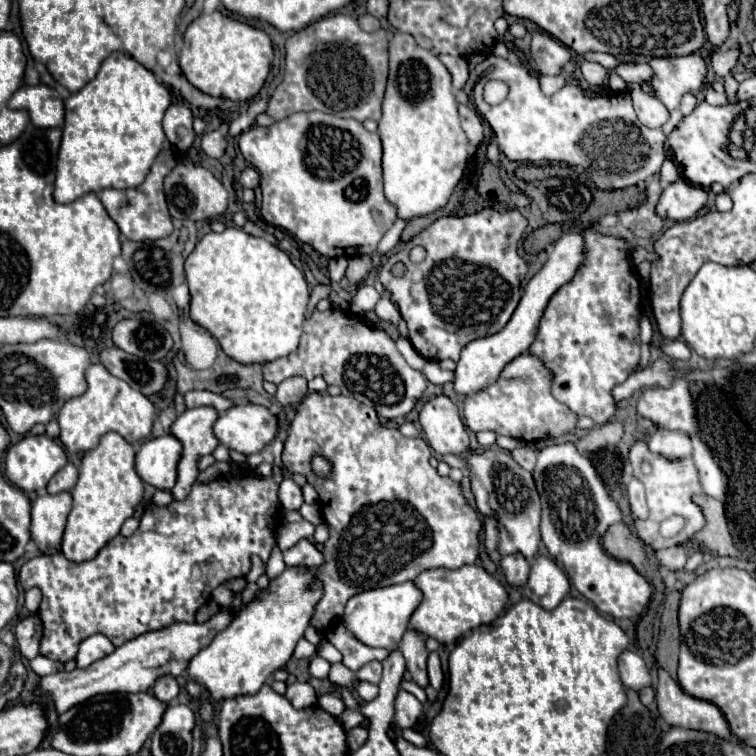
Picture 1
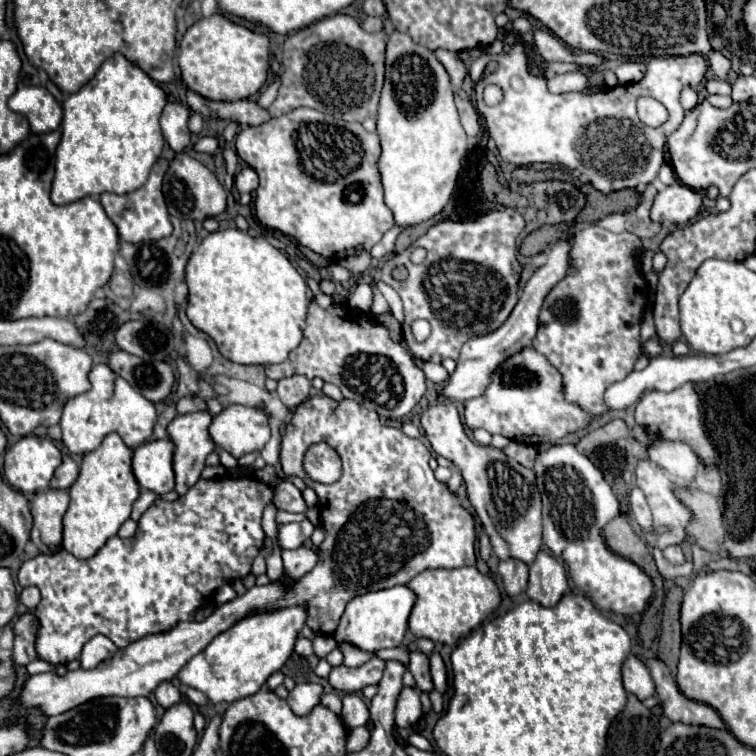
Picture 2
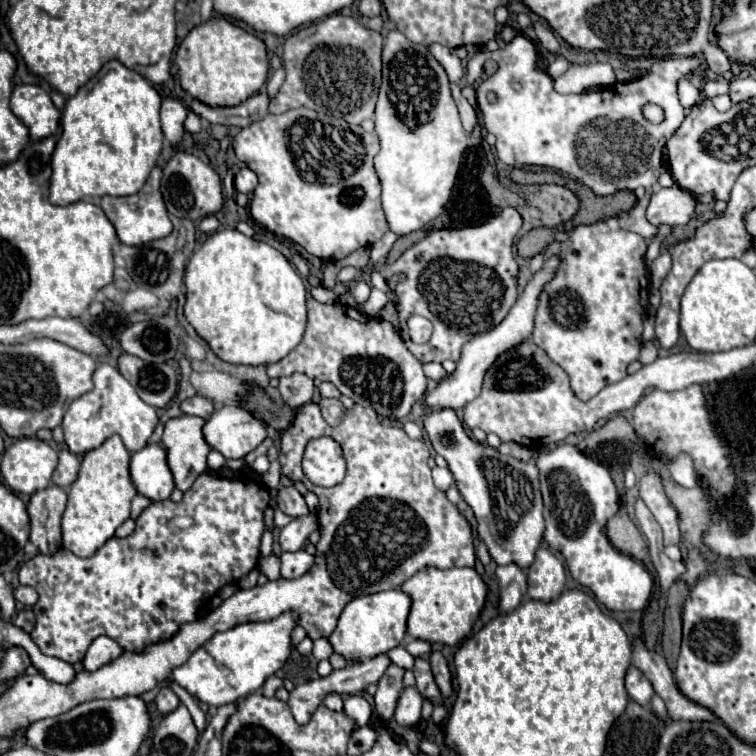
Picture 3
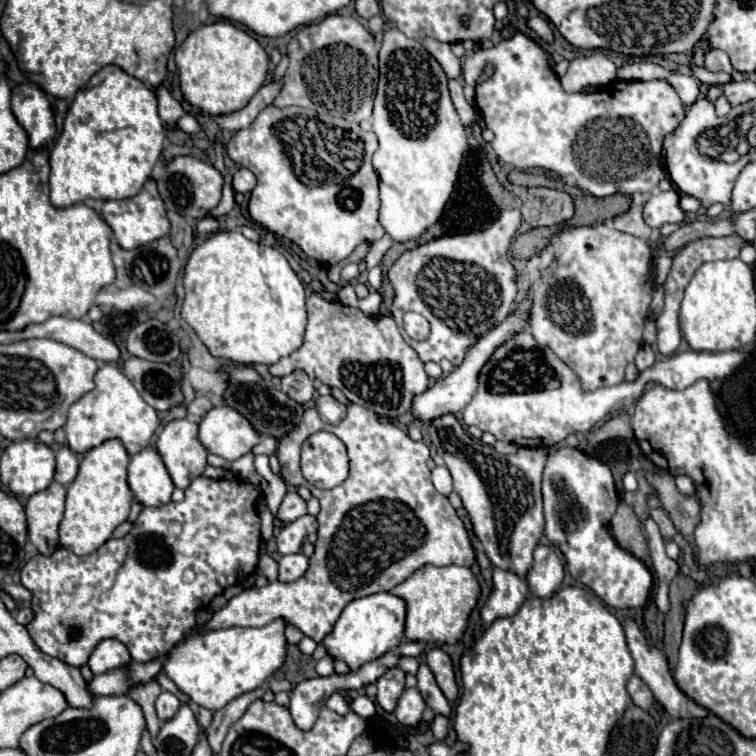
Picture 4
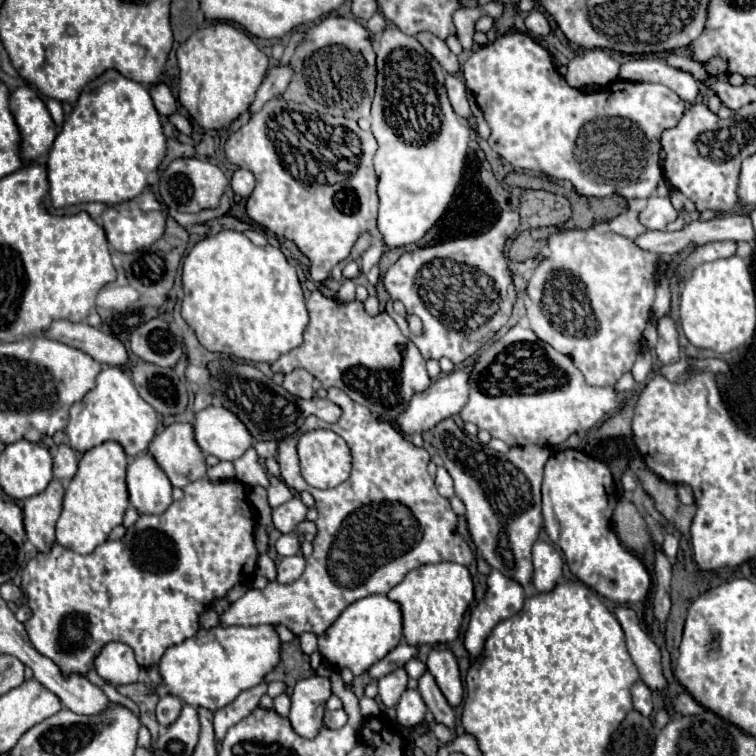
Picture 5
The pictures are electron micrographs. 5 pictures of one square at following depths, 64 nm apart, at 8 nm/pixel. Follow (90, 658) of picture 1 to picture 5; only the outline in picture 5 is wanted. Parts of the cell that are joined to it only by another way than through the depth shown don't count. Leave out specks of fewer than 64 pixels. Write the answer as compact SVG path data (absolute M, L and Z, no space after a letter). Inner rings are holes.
M110 642L96 658L96 672L112 686L132 684L140 678L134 650L122 642Z

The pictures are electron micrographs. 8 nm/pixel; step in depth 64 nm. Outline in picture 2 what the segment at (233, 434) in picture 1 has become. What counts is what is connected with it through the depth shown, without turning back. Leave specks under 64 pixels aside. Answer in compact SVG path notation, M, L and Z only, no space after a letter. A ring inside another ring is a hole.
M226 406L212 418L208 434L216 448L240 458L248 452L262 450L270 440L268 416L264 410L248 406Z

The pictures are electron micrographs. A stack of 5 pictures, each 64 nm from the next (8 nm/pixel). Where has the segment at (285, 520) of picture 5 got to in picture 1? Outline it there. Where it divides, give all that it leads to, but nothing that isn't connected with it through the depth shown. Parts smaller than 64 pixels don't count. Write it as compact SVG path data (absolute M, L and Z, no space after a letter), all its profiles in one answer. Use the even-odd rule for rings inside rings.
M286 476L280 484L278 502L280 502L280 508L284 508L284 510L300 510L300 506L304 504L302 490L290 476Z

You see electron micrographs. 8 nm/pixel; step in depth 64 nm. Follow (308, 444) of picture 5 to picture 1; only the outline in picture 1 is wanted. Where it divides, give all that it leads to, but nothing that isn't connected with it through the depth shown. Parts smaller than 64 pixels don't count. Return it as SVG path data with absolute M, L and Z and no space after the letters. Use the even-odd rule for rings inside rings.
M314 454L314 456L312 456L310 466L312 466L312 472L314 472L316 476L320 476L320 478L330 478L330 476L332 476L332 462L326 460L326 458L320 456L320 454Z

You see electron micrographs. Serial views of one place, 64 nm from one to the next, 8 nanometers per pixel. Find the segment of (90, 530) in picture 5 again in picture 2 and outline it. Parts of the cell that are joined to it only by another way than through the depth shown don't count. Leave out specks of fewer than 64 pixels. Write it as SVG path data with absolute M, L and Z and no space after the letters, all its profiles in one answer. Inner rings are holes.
M108 434L104 442L84 454L80 476L68 490L70 506L64 514L64 540L62 546L76 558L92 558L108 538L116 536L118 528L130 518L134 500L140 494L140 486L132 474L132 450L122 442L118 434Z

